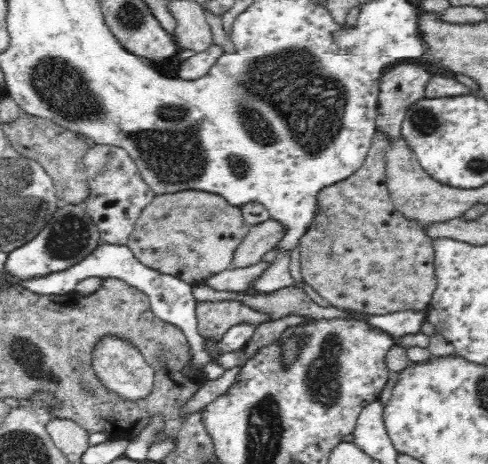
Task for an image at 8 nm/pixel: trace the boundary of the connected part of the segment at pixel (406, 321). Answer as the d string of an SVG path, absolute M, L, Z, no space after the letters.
M343 309L343 311L349 313L351 317L359 315L373 327L379 327L379 329L387 331L389 335L393 335L395 339L403 339L407 335L421 333L423 323L427 321L427 311L415 311L415 309L403 309L403 311L385 313L385 315L371 315L371 313L353 311L353 309Z

